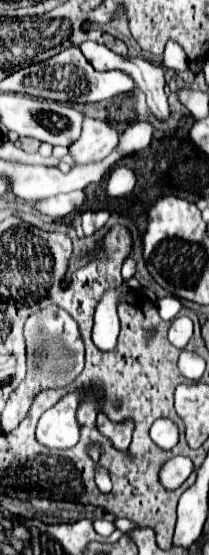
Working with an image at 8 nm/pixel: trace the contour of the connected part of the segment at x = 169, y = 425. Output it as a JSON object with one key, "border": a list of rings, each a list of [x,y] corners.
{"border":[[[156,419],[152,429],[150,429],[150,437],[154,439],[154,443],[158,443],[162,449],[172,449],[176,445],[176,437],[178,437],[178,427],[174,421],[170,419]]]}

